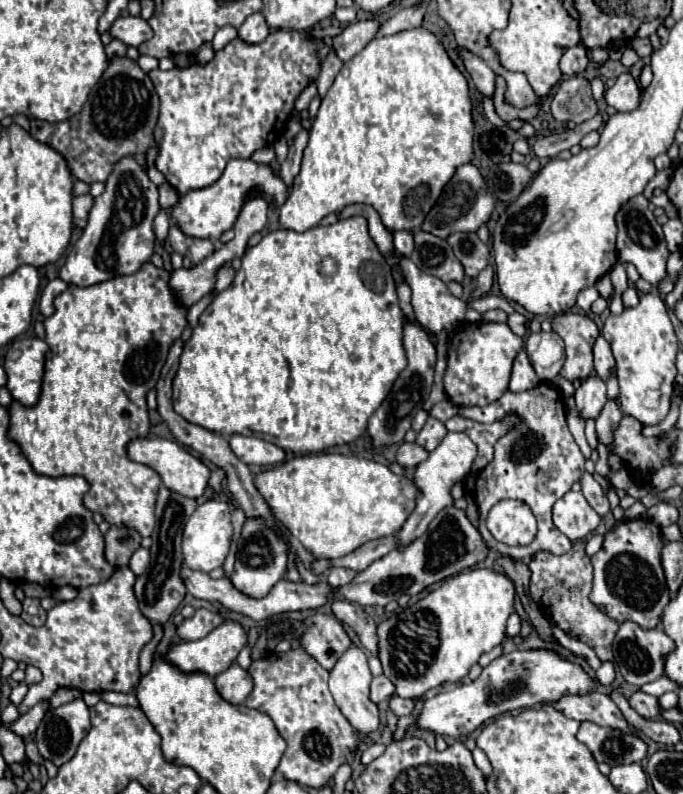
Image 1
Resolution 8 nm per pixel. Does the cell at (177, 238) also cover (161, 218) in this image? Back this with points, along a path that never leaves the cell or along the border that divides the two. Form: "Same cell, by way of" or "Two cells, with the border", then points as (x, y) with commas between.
Two cells, with the border (166, 239), (169, 232), (169, 227), (171, 227), (173, 221)

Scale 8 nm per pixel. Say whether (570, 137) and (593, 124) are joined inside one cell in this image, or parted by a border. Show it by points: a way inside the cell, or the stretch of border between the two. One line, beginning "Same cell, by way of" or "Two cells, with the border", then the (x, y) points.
Same cell, by way of (581, 132)

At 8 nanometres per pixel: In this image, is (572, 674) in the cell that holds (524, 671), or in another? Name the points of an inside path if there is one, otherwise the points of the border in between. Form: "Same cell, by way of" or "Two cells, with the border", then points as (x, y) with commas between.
Same cell, by way of (548, 673)

